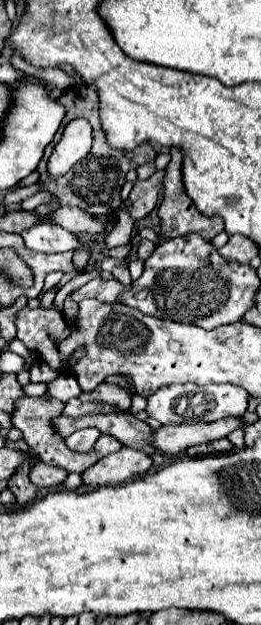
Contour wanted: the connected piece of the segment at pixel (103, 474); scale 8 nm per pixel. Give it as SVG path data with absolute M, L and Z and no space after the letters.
M121 448L115 454L109 454L89 466L81 474L83 486L89 488L99 488L107 484L123 484L127 480L133 480L137 476L143 476L151 468L151 456L131 450L131 448Z

